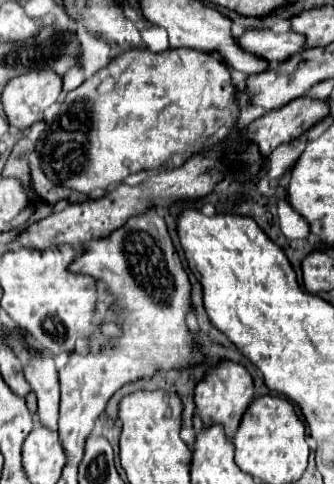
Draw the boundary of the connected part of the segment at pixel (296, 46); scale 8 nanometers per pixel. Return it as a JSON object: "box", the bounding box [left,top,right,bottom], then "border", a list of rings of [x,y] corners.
{"box":[240,29,304,65],"border":[[[254,29],[240,35],[240,45],[252,49],[252,53],[260,53],[260,57],[268,57],[270,65],[280,65],[304,49],[304,35],[294,31],[276,33],[272,29]]]}

